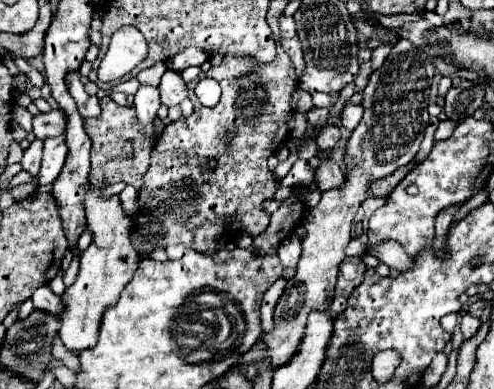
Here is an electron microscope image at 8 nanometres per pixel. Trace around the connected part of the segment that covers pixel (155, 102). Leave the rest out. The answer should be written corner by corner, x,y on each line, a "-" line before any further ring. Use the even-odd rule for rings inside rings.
149,84
139,86
133,104
135,104
137,116
139,116
139,124
143,124
143,128
145,128
145,136
153,138
153,122
157,118
157,110
161,106
159,88
149,86

